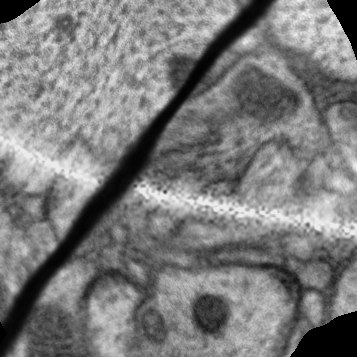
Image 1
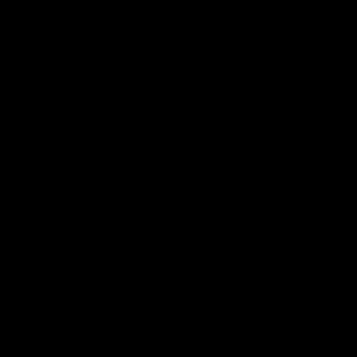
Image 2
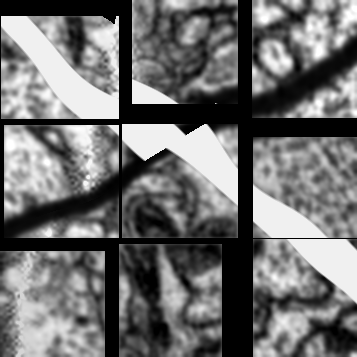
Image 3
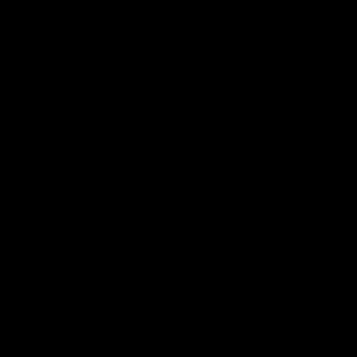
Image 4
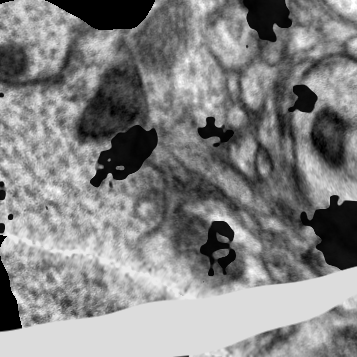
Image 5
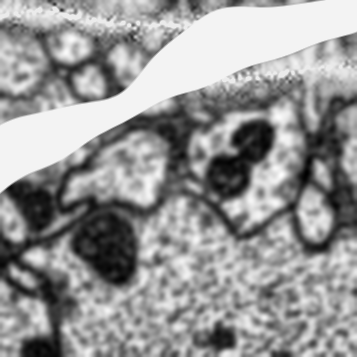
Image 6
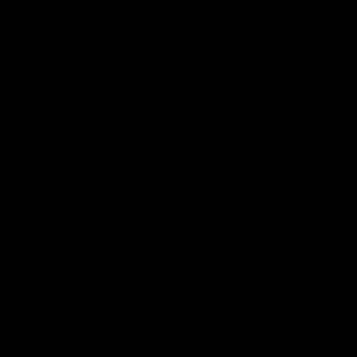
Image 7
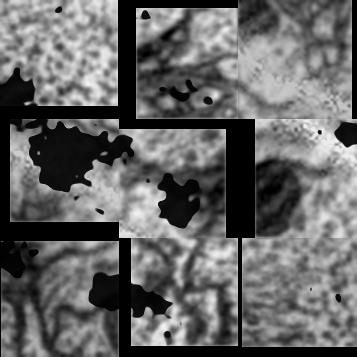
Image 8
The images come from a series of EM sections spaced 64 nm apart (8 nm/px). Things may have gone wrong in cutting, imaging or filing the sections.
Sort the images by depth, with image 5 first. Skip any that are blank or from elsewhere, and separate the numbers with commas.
5, 1, 6, 8, 3

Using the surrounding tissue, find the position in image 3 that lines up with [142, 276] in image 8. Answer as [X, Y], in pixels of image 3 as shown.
[327, 356]

